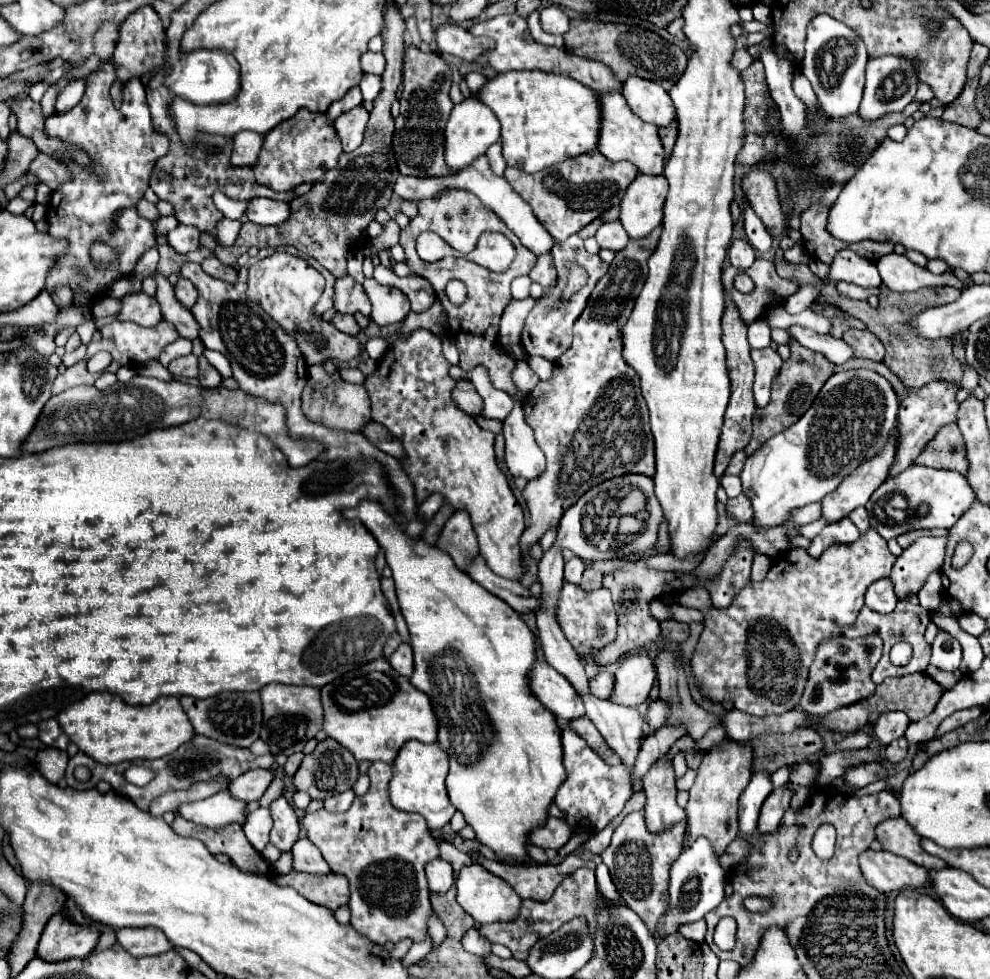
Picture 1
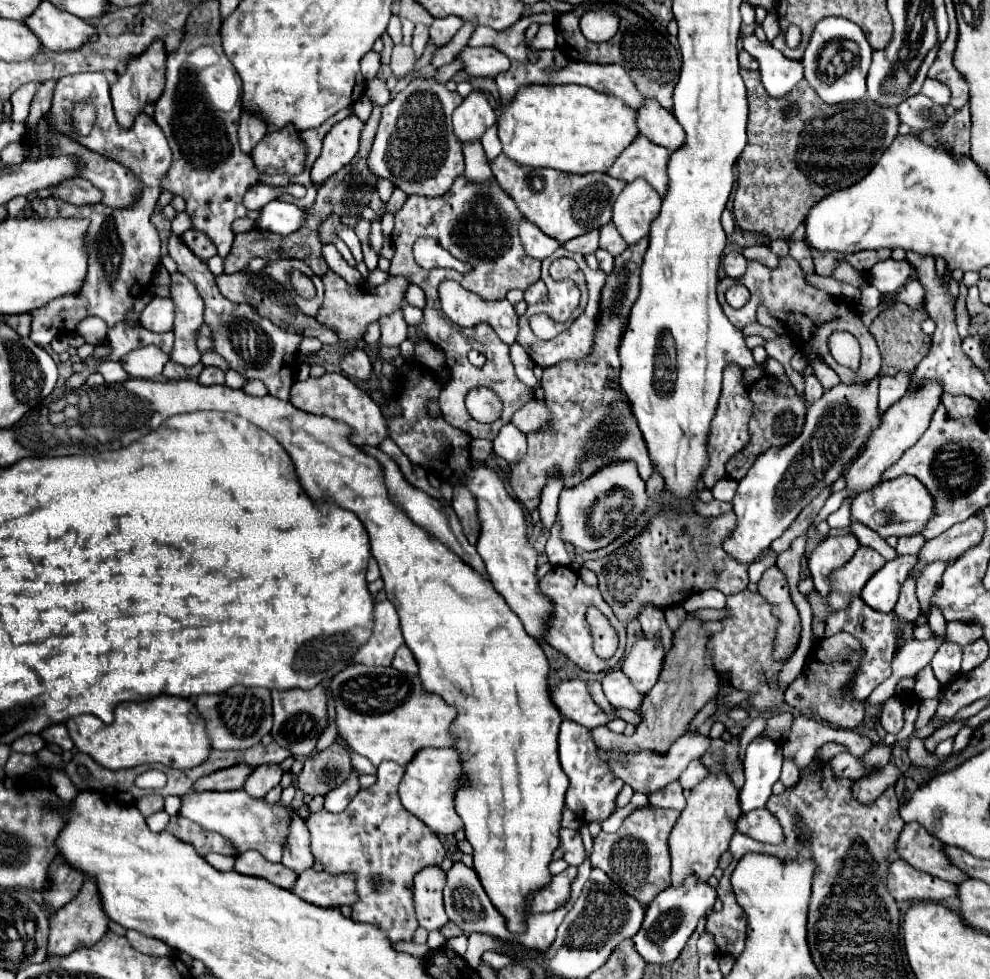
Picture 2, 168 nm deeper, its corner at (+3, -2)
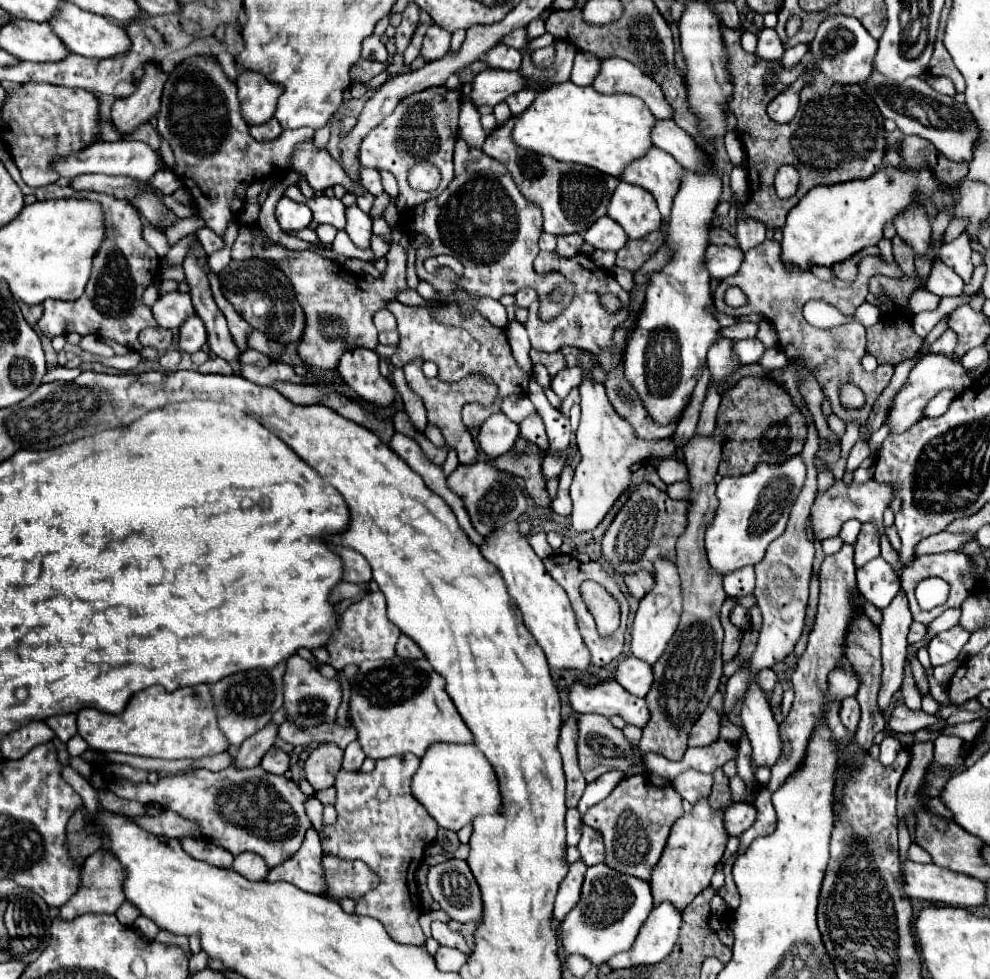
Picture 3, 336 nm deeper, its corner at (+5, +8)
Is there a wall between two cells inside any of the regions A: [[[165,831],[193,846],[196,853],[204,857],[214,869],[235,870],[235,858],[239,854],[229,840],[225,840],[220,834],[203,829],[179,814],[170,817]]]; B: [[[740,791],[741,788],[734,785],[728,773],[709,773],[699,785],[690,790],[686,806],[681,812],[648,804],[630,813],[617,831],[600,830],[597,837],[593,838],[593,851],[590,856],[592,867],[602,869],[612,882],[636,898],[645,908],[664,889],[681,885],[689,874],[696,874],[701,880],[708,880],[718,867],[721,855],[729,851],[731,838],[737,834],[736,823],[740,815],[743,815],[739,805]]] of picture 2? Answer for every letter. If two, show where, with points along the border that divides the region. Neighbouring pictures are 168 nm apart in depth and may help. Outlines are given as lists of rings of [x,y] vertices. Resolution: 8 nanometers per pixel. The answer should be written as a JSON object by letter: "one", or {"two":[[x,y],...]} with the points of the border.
{"A":{"two":[[204,857],[209,852],[217,852],[219,854],[231,855],[234,858]]},"B":{"two":[[681,812],[668,838],[671,885]]}}

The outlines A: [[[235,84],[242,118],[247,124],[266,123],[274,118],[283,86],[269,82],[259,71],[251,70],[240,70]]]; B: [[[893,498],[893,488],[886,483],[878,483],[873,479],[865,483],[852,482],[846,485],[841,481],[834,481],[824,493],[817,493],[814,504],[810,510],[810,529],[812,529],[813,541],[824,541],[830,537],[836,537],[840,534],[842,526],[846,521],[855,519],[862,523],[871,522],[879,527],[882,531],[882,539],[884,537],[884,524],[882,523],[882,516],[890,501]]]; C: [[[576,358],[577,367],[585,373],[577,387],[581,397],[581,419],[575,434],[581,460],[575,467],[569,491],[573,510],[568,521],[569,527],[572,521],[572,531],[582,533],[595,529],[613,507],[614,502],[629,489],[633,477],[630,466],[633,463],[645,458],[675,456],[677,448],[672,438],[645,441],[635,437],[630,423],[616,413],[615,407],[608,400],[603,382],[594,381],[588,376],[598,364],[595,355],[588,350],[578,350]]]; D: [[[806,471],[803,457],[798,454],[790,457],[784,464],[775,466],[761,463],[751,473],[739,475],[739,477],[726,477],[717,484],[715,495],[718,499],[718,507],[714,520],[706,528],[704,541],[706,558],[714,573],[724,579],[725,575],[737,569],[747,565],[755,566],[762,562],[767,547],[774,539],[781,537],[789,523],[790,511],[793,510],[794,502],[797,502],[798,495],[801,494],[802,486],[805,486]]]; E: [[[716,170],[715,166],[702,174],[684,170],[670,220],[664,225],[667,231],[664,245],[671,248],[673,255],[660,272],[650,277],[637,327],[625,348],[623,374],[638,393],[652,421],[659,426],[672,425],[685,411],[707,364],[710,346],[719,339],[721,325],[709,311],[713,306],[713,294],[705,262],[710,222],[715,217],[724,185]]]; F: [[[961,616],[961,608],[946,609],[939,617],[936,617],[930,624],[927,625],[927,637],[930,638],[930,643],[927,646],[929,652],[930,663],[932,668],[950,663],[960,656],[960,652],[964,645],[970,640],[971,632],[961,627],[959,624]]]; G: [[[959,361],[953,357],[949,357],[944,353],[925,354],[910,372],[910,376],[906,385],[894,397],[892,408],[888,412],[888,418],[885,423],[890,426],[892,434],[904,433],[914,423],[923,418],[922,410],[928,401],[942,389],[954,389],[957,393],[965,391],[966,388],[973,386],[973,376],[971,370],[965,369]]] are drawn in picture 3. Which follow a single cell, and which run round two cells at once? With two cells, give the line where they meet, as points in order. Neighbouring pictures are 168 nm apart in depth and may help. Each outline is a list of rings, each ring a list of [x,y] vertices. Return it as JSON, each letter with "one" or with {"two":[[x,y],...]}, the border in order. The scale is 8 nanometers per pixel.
{"A":"one","B":"one","C":"one","D":"one","E":"one","F":{"two":[[958,624],[938,632],[930,639]]},"G":"one"}

